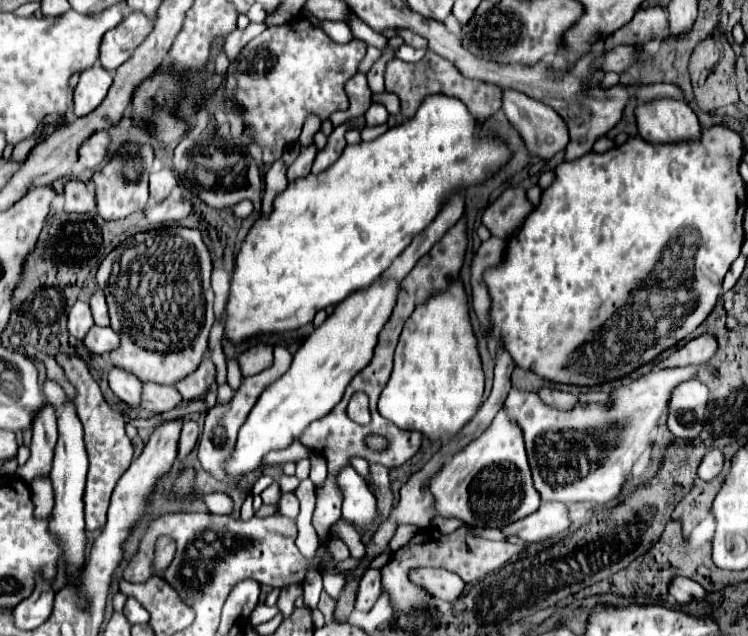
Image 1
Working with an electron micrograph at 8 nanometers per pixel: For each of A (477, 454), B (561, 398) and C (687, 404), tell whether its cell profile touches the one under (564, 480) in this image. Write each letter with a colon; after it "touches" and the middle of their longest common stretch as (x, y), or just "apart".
A: touches (525, 452)
B: touches (554, 407)
C: touches (677, 386)

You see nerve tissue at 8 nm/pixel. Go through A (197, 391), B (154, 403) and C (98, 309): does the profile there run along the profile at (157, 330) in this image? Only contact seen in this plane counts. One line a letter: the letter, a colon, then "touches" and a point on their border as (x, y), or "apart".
A: touches (191, 372)
B: touches (159, 384)
C: touches (106, 304)

